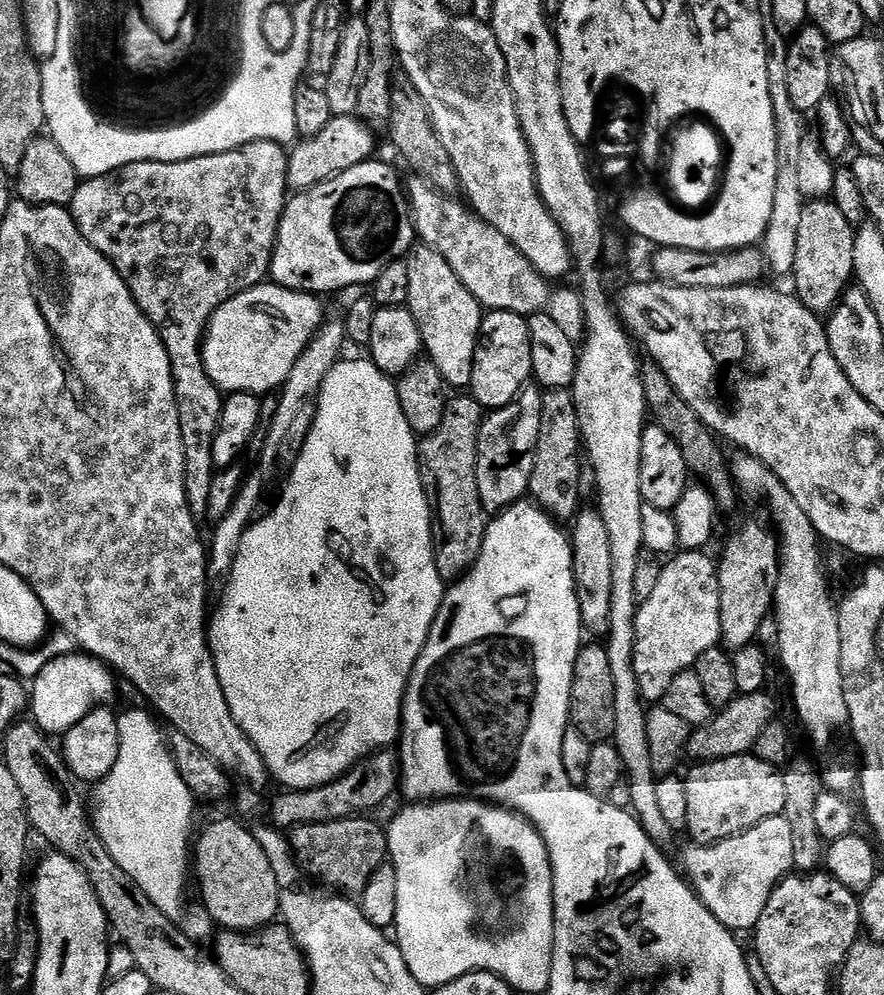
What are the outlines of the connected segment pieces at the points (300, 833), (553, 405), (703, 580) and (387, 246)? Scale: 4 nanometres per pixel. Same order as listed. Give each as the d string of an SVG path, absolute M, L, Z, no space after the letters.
M351 818L321 824L300 824L291 829L290 843L296 863L305 873L317 876L324 884L337 884L348 894L366 890L370 874L389 859L388 833L368 818Z
M545 389L541 396L541 429L535 446L534 474L531 476L529 493L553 519L566 522L575 517L581 503L578 480L584 468L580 420L569 389Z
M684 550L679 554L673 555L669 564L665 563L661 570L661 577L658 578L658 586L654 589L654 594L651 594L648 601L639 605L636 613L636 641L634 642L634 674L638 678L638 690L640 696L645 702L660 702L663 701L665 694L670 690L672 679L678 675L679 672L686 672L695 669L696 659L699 658L706 650L717 647L720 644L720 607L718 606L718 598L720 591L718 590L718 578L716 577L716 570L718 567L717 561L712 560L700 550Z
M380 158L364 160L318 186L297 191L289 199L280 215L276 244L272 247L272 261L268 267L270 280L283 288L313 294L340 292L355 284L368 286L390 262L405 259L417 240L405 181L400 181L399 174Z

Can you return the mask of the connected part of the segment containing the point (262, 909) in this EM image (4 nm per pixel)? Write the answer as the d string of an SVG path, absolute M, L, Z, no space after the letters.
M216 820L198 840L199 836L194 844L194 876L196 872L204 908L220 923L219 927L233 932L251 933L273 923L280 910L280 887L270 866L270 858L266 858L262 846L258 846L258 838L254 838L252 828L243 828L236 820Z

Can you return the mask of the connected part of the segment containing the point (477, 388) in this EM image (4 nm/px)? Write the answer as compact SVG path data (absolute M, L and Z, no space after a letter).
M510 310L489 311L480 321L480 337L476 343L470 394L485 410L506 406L533 379L530 362L530 326L527 316L519 316Z

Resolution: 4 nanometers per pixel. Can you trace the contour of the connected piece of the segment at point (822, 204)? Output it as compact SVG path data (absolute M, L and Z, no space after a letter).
M831 199L808 200L802 210L798 225L798 250L794 253L791 283L796 283L796 299L817 314L831 313L840 300L840 295L853 283L854 238L856 228L846 222L842 210Z

